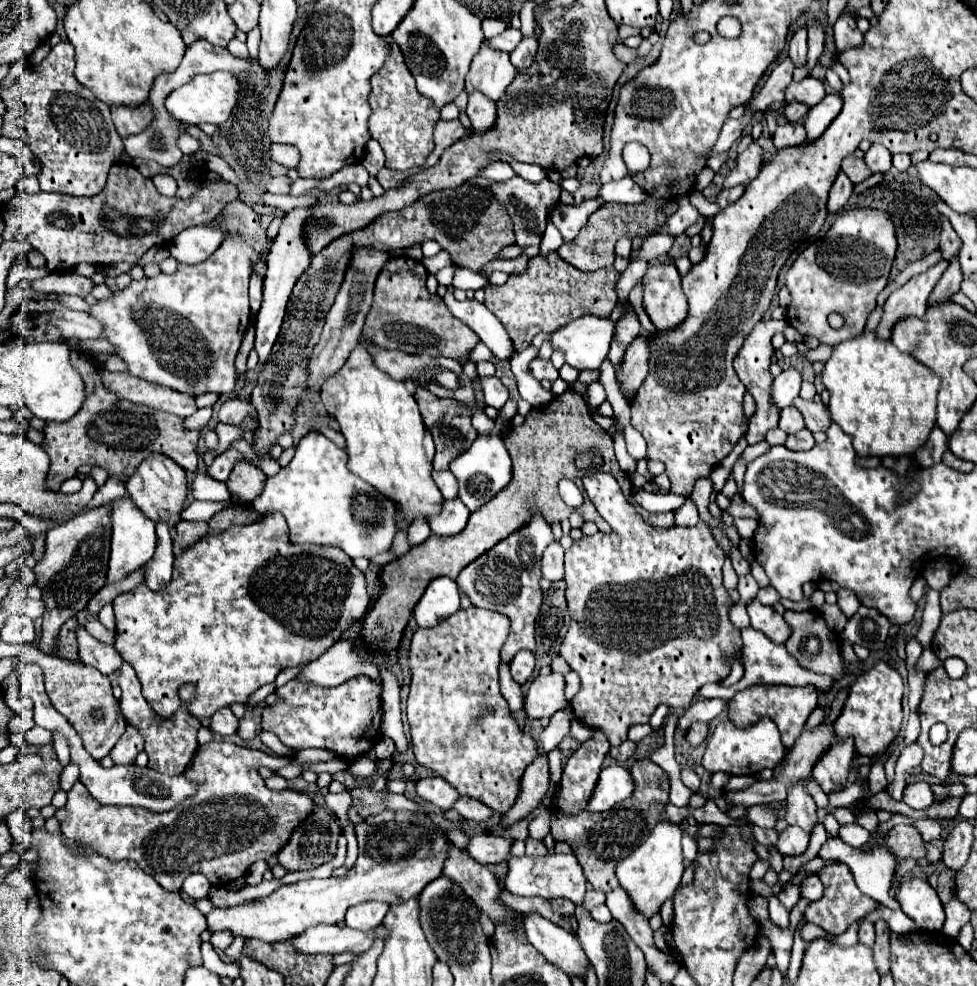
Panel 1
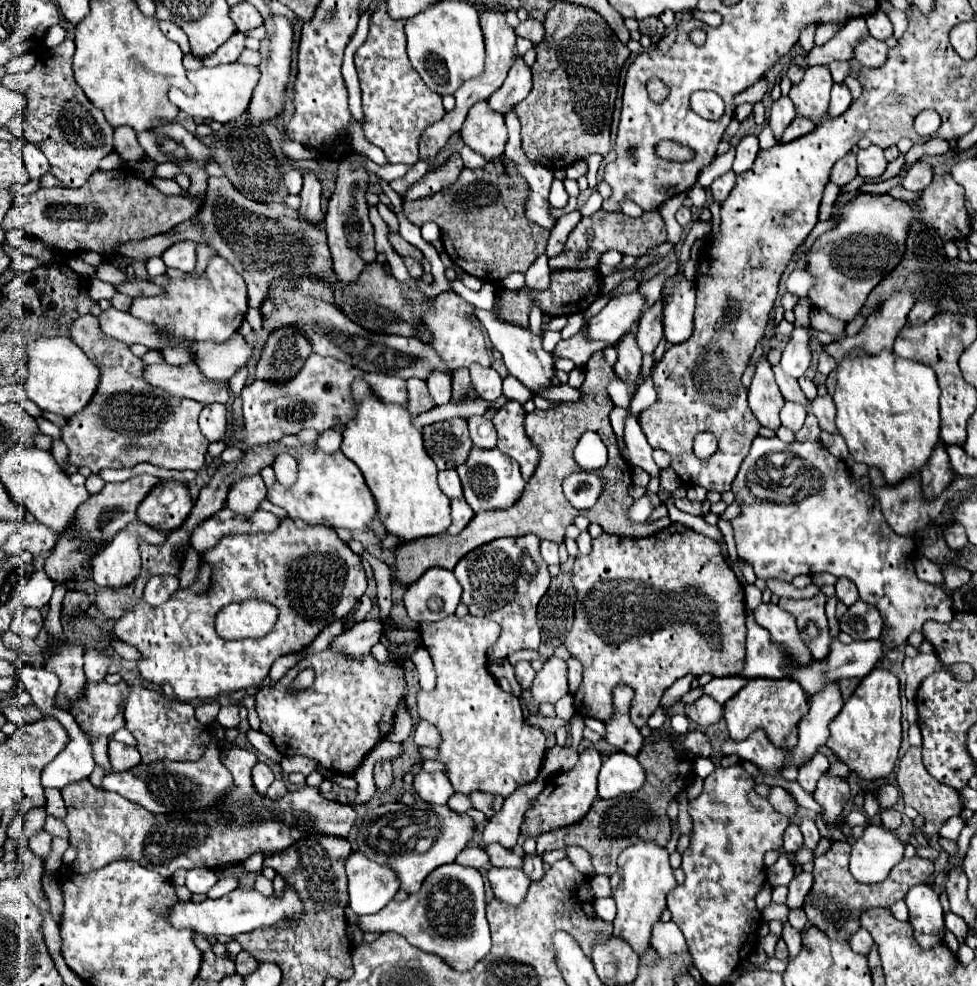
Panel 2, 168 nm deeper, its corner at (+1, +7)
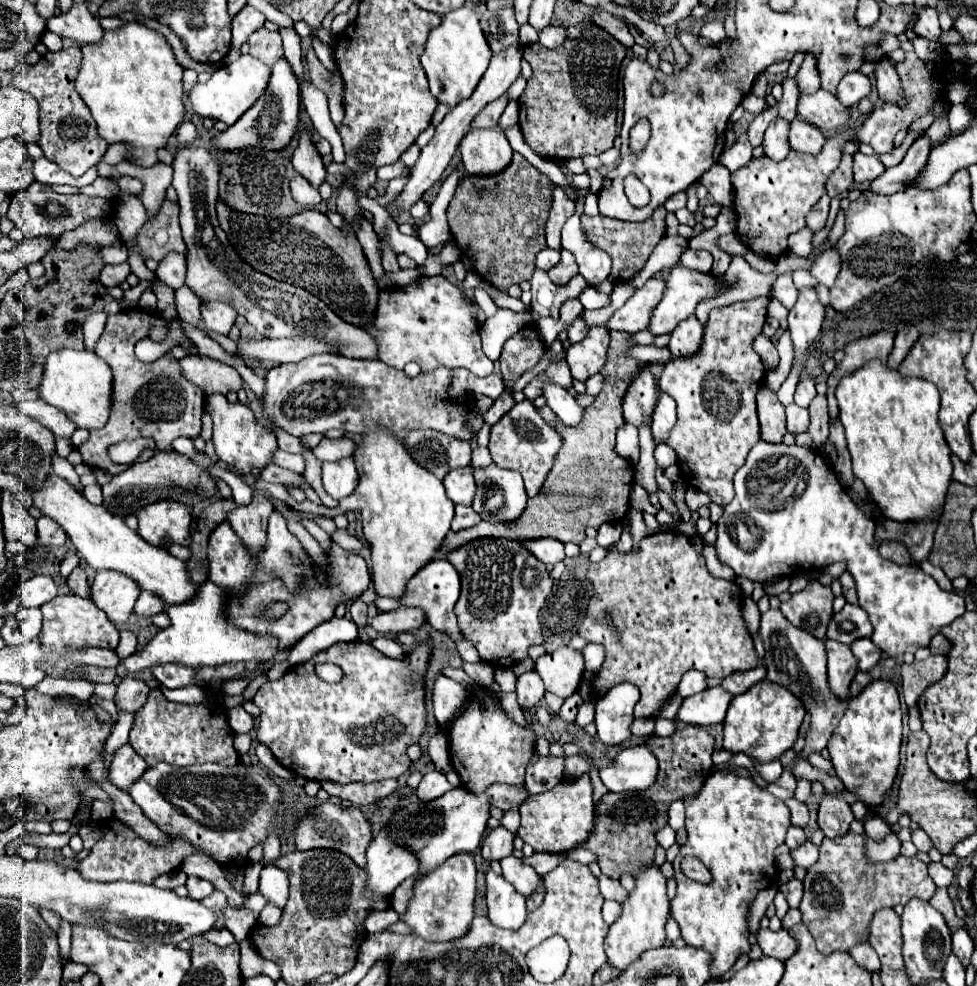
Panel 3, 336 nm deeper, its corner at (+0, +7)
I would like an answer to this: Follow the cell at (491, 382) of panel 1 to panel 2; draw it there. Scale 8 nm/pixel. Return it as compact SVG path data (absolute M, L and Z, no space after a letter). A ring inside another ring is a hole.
M507 402L497 414L495 414L495 430L497 430L497 448L513 458L519 468L523 480L529 480L539 464L539 448L529 440L523 428L525 410L517 410L517 402Z

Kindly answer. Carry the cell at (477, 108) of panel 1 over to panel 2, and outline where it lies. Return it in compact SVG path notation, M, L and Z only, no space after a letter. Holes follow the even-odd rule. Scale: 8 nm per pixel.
M487 102L475 104L461 128L461 138L465 146L481 154L485 160L501 156L507 142L503 116L499 116L499 112L491 112L491 108L487 108Z

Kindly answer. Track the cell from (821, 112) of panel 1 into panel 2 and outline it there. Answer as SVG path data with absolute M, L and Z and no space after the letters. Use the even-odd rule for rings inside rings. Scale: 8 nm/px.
M833 84L831 90L831 104L827 110L827 116L841 116L851 106L851 90L845 84Z

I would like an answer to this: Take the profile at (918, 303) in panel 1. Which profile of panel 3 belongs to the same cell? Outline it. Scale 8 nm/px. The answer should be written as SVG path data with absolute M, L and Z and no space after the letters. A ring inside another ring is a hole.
M876 332L872 336L852 340L844 348L836 350L836 354L834 354L836 370L828 376L828 394L826 394L828 410L830 410L832 418L838 416L838 402L836 402L834 390L840 382L840 378L852 374L854 370L858 370L860 366L864 366L872 358L888 360L892 346L894 346L894 332Z

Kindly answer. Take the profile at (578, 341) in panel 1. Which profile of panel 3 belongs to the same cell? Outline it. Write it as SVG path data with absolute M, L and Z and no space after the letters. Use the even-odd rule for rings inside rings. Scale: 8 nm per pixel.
M650 278L640 290L636 290L626 304L616 310L610 320L606 322L608 330L622 330L622 332L638 332L648 328L650 312L658 304L662 292L664 292L664 280L660 278Z

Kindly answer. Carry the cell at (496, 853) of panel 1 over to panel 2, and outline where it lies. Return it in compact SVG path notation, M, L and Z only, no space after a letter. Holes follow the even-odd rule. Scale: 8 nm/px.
M501 844L485 846L485 852L489 854L493 866L505 866L505 868L521 868L521 866L523 866L523 858L519 858L519 856L513 854L511 850L503 848Z

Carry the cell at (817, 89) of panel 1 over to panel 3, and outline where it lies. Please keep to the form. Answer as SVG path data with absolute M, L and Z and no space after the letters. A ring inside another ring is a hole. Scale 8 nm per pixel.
M824 88L814 94L800 94L796 116L804 122L818 126L824 132L834 132L848 122L848 110L836 100L836 96Z

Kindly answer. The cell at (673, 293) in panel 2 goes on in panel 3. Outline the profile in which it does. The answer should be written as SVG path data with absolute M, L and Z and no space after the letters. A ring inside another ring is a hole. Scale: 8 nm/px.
M690 316L688 320L682 320L674 332L670 334L668 350L672 356L690 356L698 350L702 342L702 324L696 316Z

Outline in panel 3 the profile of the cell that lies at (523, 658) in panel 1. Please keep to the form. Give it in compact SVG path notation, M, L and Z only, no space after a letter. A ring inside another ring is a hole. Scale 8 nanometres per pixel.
M530 670L530 672L524 672L522 676L518 676L516 694L518 694L518 704L524 710L534 708L544 698L544 684L536 670Z

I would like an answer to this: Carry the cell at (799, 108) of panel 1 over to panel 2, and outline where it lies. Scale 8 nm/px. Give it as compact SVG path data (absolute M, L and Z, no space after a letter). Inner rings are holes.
M783 96L783 98L779 98L779 100L773 102L771 116L769 116L769 126L773 130L773 136L775 136L777 144L781 142L783 130L793 122L795 116L797 116L795 108L793 108L793 104L791 104L791 100L787 96Z

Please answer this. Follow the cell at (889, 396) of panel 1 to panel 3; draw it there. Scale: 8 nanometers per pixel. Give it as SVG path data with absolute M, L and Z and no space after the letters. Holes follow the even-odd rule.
M870 360L866 366L840 380L836 388L836 398L840 406L840 422L846 430L854 474L866 484L866 490L884 510L884 516L898 522L908 522L932 514L942 514L946 488L952 476L952 452L938 424L940 394L936 384L928 380L918 380L914 376L912 380L908 380L898 370L890 370L882 360Z

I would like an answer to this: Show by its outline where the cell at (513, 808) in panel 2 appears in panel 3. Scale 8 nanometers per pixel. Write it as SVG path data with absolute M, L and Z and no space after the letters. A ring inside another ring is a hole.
M502 824L490 830L482 842L482 856L486 860L500 860L510 856L514 850L514 834L508 832Z

